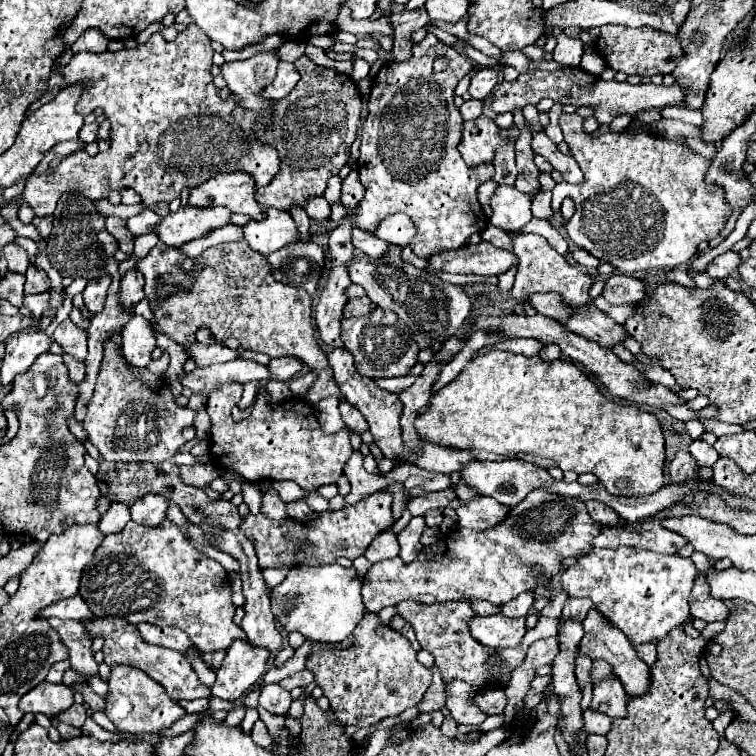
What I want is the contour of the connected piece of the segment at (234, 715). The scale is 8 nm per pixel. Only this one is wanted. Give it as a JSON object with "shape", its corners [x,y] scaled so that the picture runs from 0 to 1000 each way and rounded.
{"shape":[[[319,935],[311,937],[303,940],[303,943],[300,944],[300,948],[295,954],[295,958],[303,962],[316,960],[323,951],[324,943],[325,943],[324,938]]]}

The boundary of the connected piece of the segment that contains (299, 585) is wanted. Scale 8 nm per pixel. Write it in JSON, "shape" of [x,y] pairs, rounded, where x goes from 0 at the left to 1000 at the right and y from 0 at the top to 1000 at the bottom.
{"shape":[[[447,745],[442,747],[421,747],[421,750],[389,750],[381,755],[378,766],[360,779],[360,811],[365,821],[384,837],[384,835],[397,835],[405,845],[423,848],[423,851],[447,851],[452,848],[460,837],[468,835],[468,829],[479,821],[484,806],[479,798],[479,779],[481,766],[471,763],[468,750],[450,750]]]}

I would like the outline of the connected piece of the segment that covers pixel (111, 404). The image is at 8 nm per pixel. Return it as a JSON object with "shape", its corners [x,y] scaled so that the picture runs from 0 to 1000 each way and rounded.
{"shape":[[[138,451],[138,475],[124,525],[116,533],[111,567],[116,583],[140,610],[198,610],[214,612],[243,589],[241,567],[257,562],[259,544],[238,538],[217,499],[172,483],[151,451]]]}

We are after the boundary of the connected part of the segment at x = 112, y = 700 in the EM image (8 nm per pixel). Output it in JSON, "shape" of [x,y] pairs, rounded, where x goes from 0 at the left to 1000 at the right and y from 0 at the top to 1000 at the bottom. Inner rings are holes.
{"shape":[[[151,882],[143,903],[143,925],[140,925],[140,946],[153,959],[156,967],[169,970],[201,970],[209,972],[230,959],[235,951],[246,946],[246,940],[222,922],[214,906],[201,901],[193,890],[175,882]]]}

